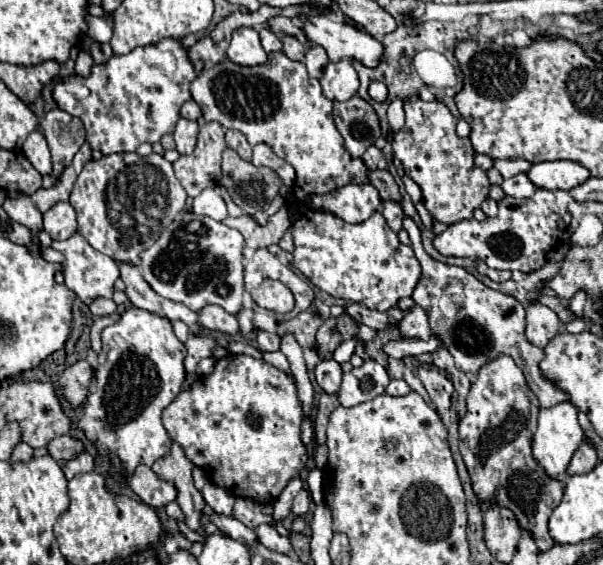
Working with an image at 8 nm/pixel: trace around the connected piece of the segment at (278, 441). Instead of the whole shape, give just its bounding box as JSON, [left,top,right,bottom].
[162,355,308,503]

